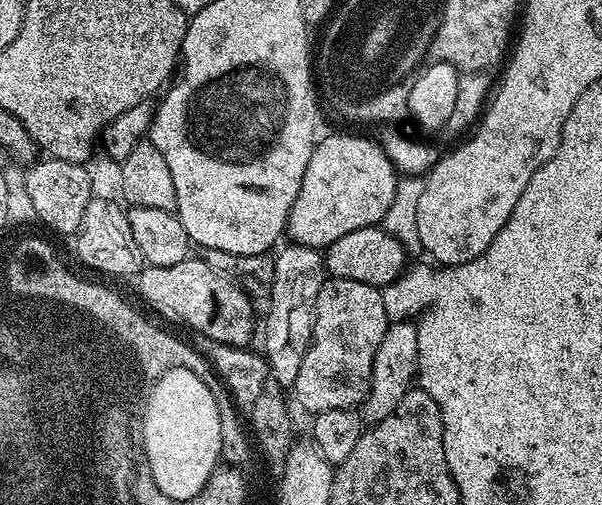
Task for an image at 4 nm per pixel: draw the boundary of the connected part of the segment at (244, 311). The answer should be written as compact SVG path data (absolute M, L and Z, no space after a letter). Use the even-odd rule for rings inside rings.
M190 256L175 267L150 265L136 274L136 292L152 301L156 316L173 325L190 325L202 338L224 345L250 344L253 337L253 305L244 288L224 273L216 273L200 256ZM245 292L245 293L244 293ZM165 320L165 321L164 321Z

